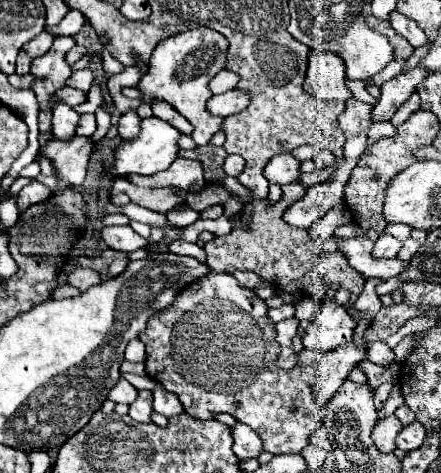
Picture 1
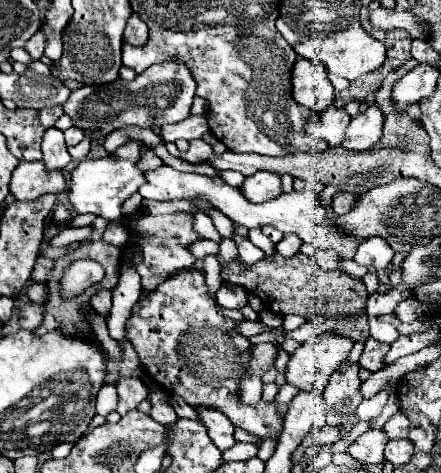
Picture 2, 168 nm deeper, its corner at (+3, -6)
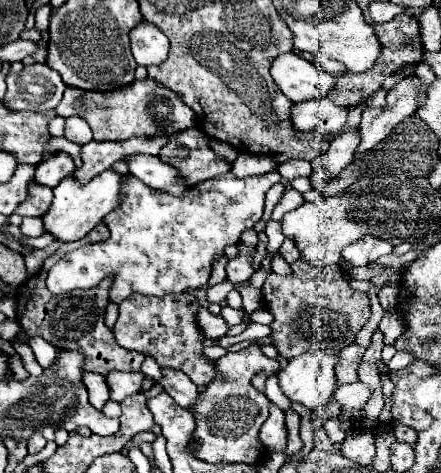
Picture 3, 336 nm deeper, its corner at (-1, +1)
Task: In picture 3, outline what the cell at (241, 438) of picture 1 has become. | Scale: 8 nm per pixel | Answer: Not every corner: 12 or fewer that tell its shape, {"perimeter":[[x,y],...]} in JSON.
{"perimeter":[[160,368],[158,384],[178,406],[190,410],[198,386],[184,372]]}

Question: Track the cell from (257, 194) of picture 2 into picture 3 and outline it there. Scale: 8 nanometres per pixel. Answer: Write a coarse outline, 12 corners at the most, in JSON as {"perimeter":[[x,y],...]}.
{"perimeter":[[278,172],[188,196],[126,174],[110,238],[68,252],[52,294],[110,302],[202,288],[262,218]]}

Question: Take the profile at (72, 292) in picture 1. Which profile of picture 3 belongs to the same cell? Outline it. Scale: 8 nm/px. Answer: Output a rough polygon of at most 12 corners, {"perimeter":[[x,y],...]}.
{"perimeter":[[108,372],[110,399],[140,392],[142,372]]}

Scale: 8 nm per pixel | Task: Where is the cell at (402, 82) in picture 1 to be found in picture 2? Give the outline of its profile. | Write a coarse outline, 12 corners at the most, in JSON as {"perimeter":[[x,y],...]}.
{"perimeter":[[382,109],[352,117],[342,147],[370,149],[380,141]]}

